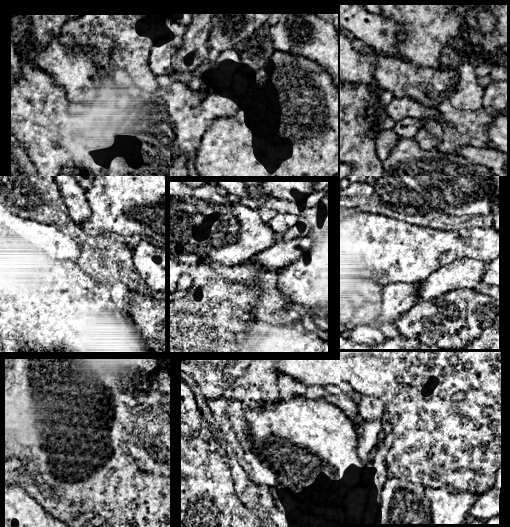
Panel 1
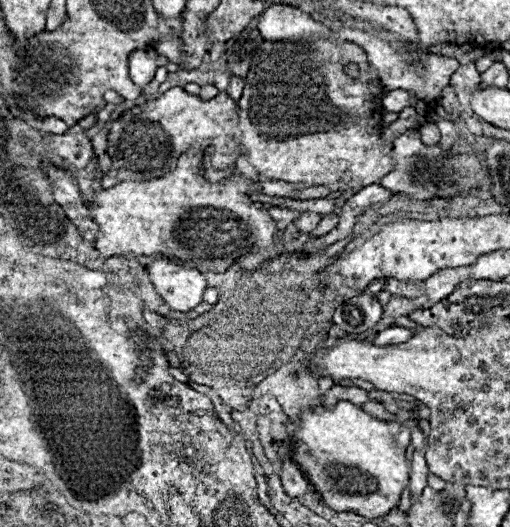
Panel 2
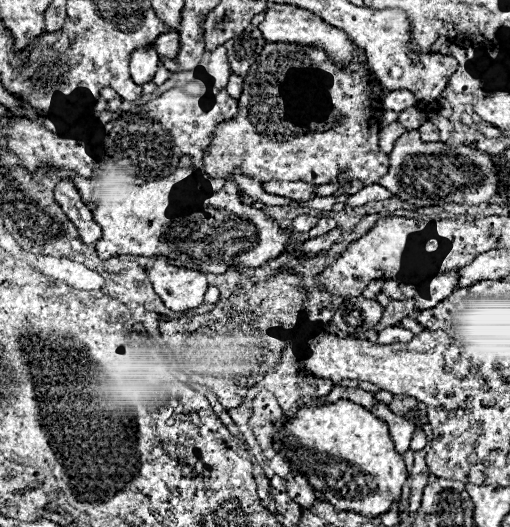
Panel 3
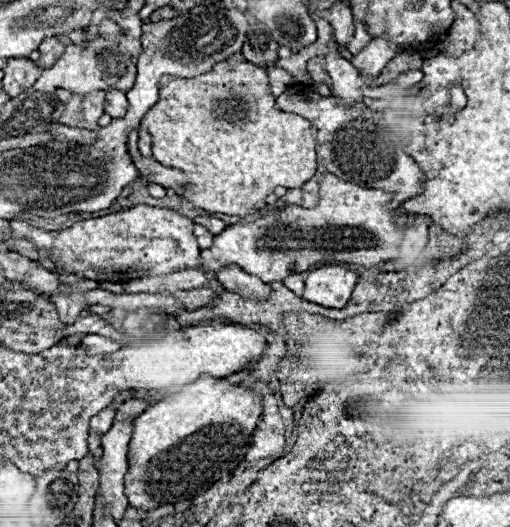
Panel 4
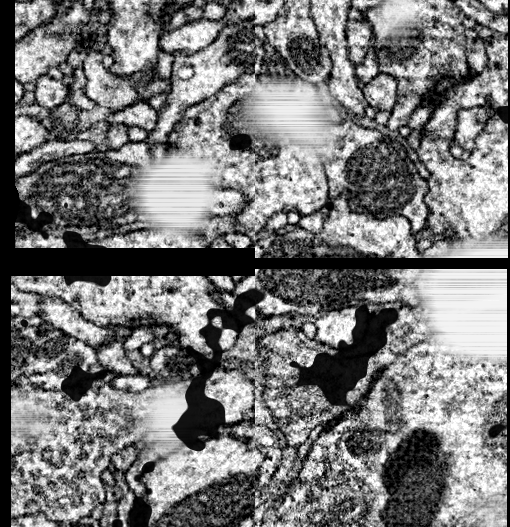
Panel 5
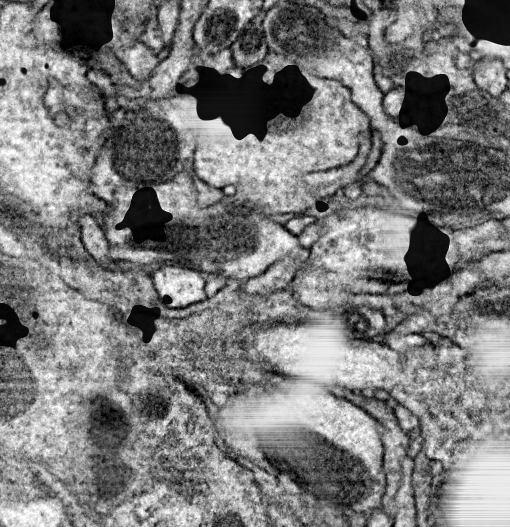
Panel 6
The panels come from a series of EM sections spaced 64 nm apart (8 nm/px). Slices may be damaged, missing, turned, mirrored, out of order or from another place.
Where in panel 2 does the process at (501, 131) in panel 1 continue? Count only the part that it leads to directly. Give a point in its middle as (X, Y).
(500, 107)

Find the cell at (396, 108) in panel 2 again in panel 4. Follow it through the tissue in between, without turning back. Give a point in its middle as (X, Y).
(116, 105)

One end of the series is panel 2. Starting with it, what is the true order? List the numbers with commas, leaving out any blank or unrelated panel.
2, 3, 1, 5, 6, 4

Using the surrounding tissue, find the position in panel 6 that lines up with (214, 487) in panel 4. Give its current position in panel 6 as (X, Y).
(295, 487)

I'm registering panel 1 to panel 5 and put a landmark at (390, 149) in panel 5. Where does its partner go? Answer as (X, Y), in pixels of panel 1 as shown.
(147, 110)

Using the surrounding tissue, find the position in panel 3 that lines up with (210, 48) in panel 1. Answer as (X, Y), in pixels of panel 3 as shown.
(202, 51)

